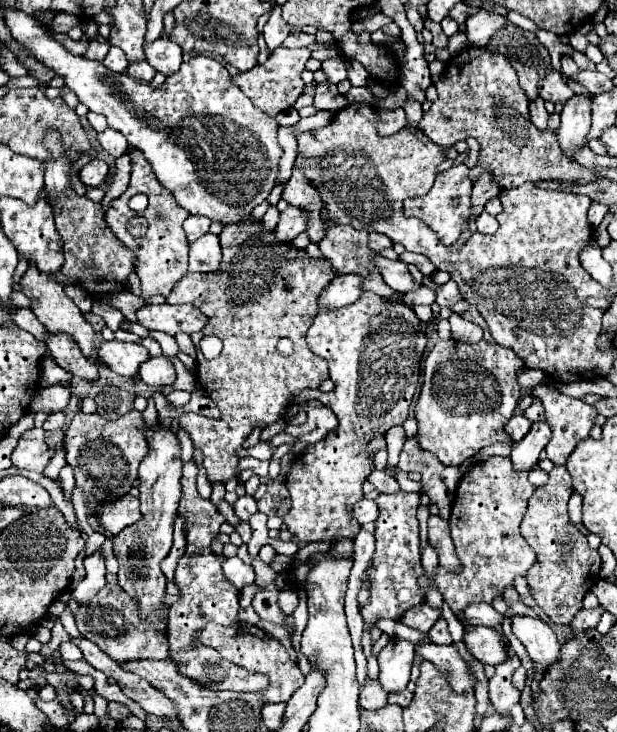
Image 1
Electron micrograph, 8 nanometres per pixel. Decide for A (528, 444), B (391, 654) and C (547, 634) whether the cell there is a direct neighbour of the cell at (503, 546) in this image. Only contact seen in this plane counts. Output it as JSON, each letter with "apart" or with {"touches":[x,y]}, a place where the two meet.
{"A":{"touches":[514,468]},"B":"apart","C":"apart"}

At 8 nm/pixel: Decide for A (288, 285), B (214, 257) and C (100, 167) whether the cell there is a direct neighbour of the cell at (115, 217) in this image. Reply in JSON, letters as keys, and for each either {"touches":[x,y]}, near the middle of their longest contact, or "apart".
{"A":{"touches":[176,283]},"B":{"touches":[187,257]},"C":"apart"}

